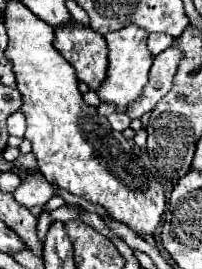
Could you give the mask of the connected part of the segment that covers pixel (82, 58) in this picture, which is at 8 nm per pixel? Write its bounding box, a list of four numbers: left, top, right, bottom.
[54,20,106,90]

